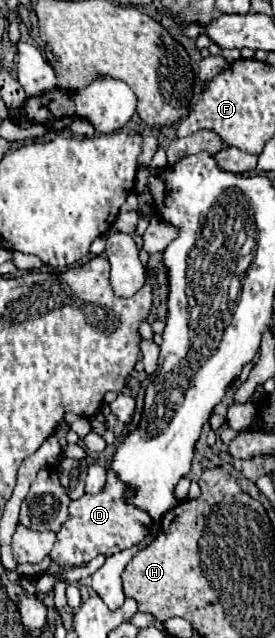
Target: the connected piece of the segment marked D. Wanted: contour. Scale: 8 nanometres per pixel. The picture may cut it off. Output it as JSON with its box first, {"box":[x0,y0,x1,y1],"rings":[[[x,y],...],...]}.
{"box":[51,474,151,568],"rings":[[[107,474],[107,484],[99,494],[85,494],[79,500],[73,500],[69,504],[69,518],[57,532],[55,546],[51,550],[51,560],[61,568],[75,568],[91,562],[99,554],[117,554],[127,548],[133,548],[139,544],[149,528],[151,518],[147,512],[139,512],[137,508],[131,508],[131,504],[123,504],[123,484],[115,480],[115,476]]]}

